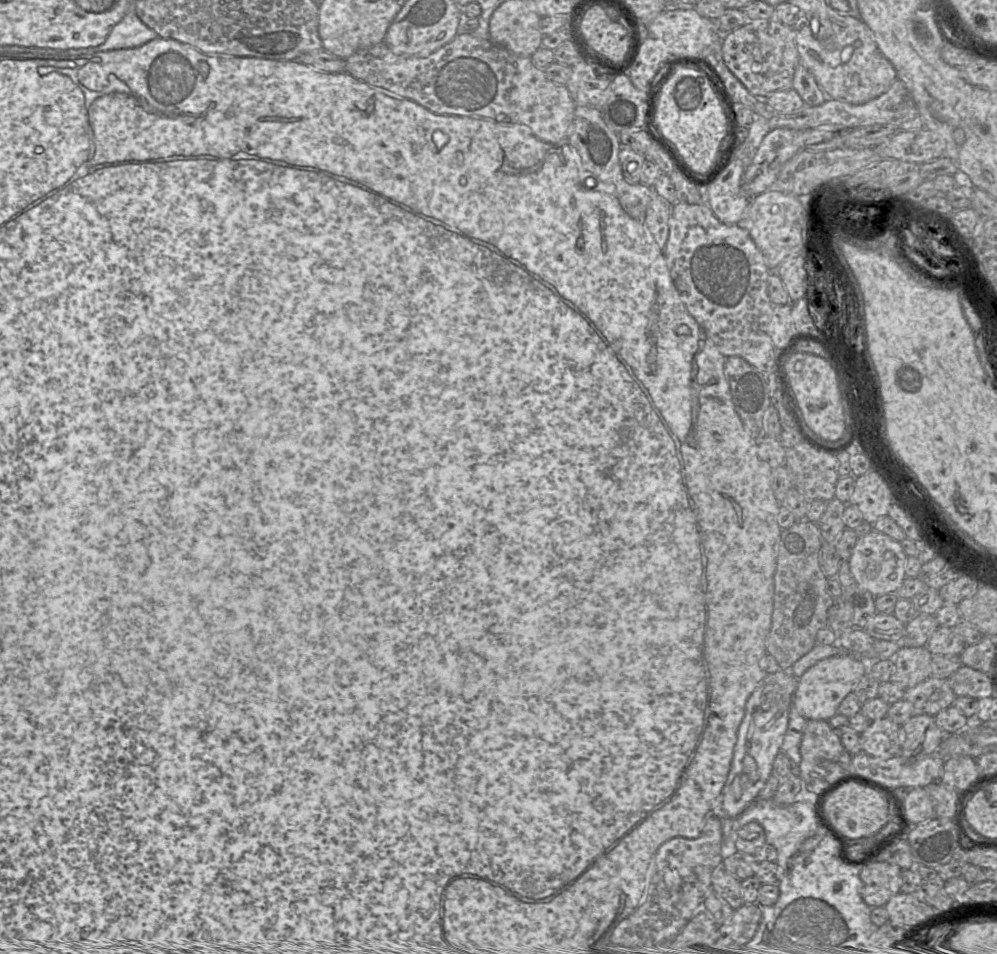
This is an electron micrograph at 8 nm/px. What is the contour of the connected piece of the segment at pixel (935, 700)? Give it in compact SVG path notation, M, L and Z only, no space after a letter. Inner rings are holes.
M930 676L905 690L904 700L914 708L914 715L934 717L940 711L953 706L956 695L947 678Z

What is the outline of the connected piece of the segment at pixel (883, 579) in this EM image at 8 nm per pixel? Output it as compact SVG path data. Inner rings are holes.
M872 529L859 538L848 559L848 565L855 582L871 594L878 596L894 593L902 585L907 578L907 559L908 555L899 541Z

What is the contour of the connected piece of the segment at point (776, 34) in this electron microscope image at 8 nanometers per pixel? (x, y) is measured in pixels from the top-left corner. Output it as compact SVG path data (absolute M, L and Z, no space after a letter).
M756 20L726 33L721 41L723 60L730 72L757 98L790 90L800 57L796 46L796 31L774 20Z

